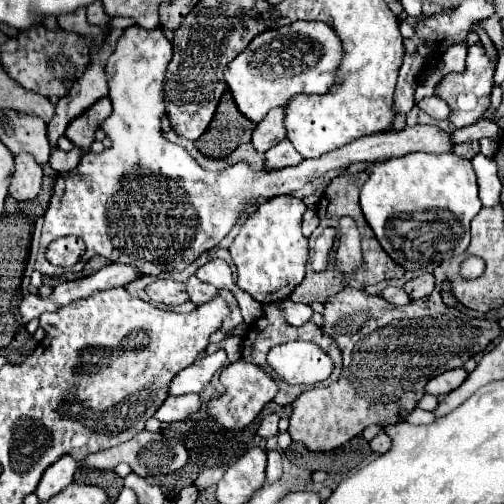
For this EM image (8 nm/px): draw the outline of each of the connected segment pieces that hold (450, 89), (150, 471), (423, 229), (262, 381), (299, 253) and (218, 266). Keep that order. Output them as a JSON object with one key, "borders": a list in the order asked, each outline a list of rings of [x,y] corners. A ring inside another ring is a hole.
{"borders":[[[[481,45],[469,47],[465,65],[467,67],[463,73],[447,73],[441,79],[441,83],[435,87],[435,95],[441,97],[443,101],[447,101],[447,105],[451,107],[449,119],[455,127],[469,127],[483,117],[483,113],[489,109],[489,97],[491,97],[491,87],[493,87],[495,65],[489,61],[489,57],[485,55],[485,49]]],[[[145,429],[145,431],[137,433],[131,441],[127,441],[123,445],[93,453],[91,457],[87,457],[83,461],[83,465],[95,467],[95,469],[113,469],[117,463],[127,463],[133,469],[135,475],[153,477],[153,475],[167,475],[167,473],[173,473],[173,471],[181,469],[187,463],[187,459],[189,459],[187,449],[179,441],[169,441],[161,433],[151,433],[151,431]]],[[[419,151],[391,161],[367,165],[365,171],[369,177],[361,187],[361,209],[377,241],[395,263],[407,271],[433,271],[443,259],[459,255],[467,249],[469,223],[481,209],[477,177],[469,159],[461,159],[455,153],[431,155]]],[[[243,359],[227,365],[221,371],[221,383],[225,387],[225,395],[209,401],[207,411],[217,423],[221,423],[227,429],[247,427],[257,417],[257,413],[263,409],[263,405],[267,401],[271,401],[275,397],[275,393],[277,393],[277,383],[265,371],[261,371],[257,365],[247,363]]],[[[293,195],[275,197],[257,207],[241,227],[229,253],[237,265],[237,287],[247,291],[259,303],[283,301],[303,281],[307,261],[307,239],[301,233],[301,217],[305,211],[303,199]]],[[[213,259],[213,261],[205,263],[203,267],[197,269],[195,275],[205,283],[215,285],[217,289],[231,289],[235,285],[233,277],[231,277],[231,269],[223,259]]]]}

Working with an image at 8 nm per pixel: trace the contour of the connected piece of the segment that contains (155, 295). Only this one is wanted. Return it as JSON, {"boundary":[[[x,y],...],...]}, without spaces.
{"boundary":[[[157,279],[157,281],[149,283],[145,291],[151,301],[165,303],[165,305],[179,305],[179,303],[189,301],[185,285],[177,283],[173,279]]]}

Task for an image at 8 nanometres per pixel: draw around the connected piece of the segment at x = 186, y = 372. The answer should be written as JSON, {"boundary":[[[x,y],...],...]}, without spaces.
{"boundary":[[[217,349],[215,353],[207,353],[191,369],[183,369],[175,381],[171,381],[171,395],[187,395],[187,393],[201,393],[205,385],[211,383],[211,377],[215,373],[215,365],[223,365],[227,361],[227,355],[223,349]]]}

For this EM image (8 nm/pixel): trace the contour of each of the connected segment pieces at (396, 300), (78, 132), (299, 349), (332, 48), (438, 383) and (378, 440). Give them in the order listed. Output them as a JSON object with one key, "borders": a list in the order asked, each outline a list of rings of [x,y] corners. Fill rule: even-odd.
{"borders":[[[[387,287],[381,295],[393,305],[407,305],[411,301],[411,297],[407,295],[407,291],[403,287]]],[[[101,97],[99,101],[95,101],[95,105],[91,105],[87,111],[83,111],[79,117],[75,117],[67,125],[65,135],[69,137],[69,141],[73,145],[77,145],[83,153],[87,153],[93,143],[93,133],[111,115],[111,111],[113,111],[113,107],[111,107],[109,97]]],[[[309,341],[277,345],[267,355],[267,364],[287,385],[313,385],[333,373],[331,355]]],[[[295,21],[291,25],[273,27],[261,35],[257,35],[251,41],[251,45],[247,45],[247,49],[243,53],[239,53],[227,65],[225,81],[229,85],[229,91],[231,91],[237,107],[241,109],[241,113],[245,113],[245,117],[251,119],[253,123],[259,123],[273,107],[287,105],[289,99],[299,93],[325,95],[335,85],[341,59],[343,59],[341,39],[337,37],[337,33],[329,25],[325,25],[321,21]]],[[[459,367],[459,369],[451,369],[451,371],[445,371],[445,373],[437,375],[437,377],[433,377],[433,379],[427,383],[425,391],[431,393],[431,395],[435,395],[435,397],[447,395],[447,393],[451,393],[453,389],[457,389],[465,379],[467,379],[467,371],[465,371],[465,369],[461,369],[461,367]]],[[[381,431],[373,441],[371,441],[371,449],[375,453],[385,453],[387,449],[391,449],[391,439],[385,435],[385,431]]]]}

